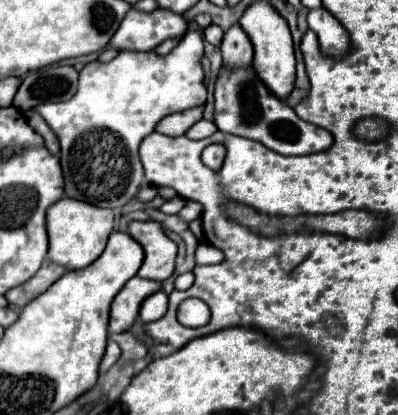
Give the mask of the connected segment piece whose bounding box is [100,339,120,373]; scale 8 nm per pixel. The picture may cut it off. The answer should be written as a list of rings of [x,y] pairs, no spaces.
[[[110,339],[108,347],[106,347],[106,353],[104,353],[104,359],[100,363],[100,373],[106,373],[118,361],[118,357],[120,357],[120,347]]]

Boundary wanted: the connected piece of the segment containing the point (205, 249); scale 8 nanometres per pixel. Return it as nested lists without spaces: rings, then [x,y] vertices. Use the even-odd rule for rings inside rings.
[[[201,243],[195,252],[195,261],[200,265],[214,265],[220,263],[222,259],[224,259],[222,251],[211,244]]]

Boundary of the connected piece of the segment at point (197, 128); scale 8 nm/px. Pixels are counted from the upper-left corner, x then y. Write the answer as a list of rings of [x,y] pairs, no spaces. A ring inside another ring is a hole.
[[[200,119],[194,127],[190,127],[186,131],[186,137],[188,139],[204,139],[204,137],[210,137],[212,133],[216,133],[216,125],[212,121],[206,121],[206,119]]]

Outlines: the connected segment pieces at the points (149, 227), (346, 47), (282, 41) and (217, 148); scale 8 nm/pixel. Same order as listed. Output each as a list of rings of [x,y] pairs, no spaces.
[[[132,221],[128,233],[144,247],[146,259],[138,271],[142,279],[166,281],[174,273],[174,259],[176,259],[176,243],[166,237],[160,223],[156,221]]]
[[[324,7],[312,9],[308,13],[308,23],[312,23],[312,31],[318,35],[324,55],[340,59],[350,51],[350,35]]]
[[[256,1],[240,17],[240,27],[248,33],[252,45],[254,45],[254,69],[260,75],[260,79],[266,83],[266,87],[280,99],[284,99],[292,87],[294,87],[294,59],[292,59],[292,39],[286,19],[264,1]]]
[[[218,143],[208,145],[208,147],[204,149],[204,153],[202,153],[202,161],[206,163],[206,166],[215,171],[222,166],[224,157],[226,157],[226,147],[224,147],[224,145],[218,145]]]

